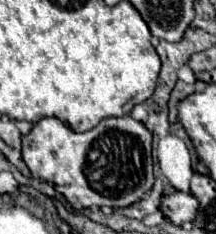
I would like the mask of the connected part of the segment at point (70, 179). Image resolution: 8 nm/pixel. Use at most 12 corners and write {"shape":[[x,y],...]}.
{"shape":[[131,115],[83,133],[43,117],[23,161],[75,209],[129,207],[153,187]]}

